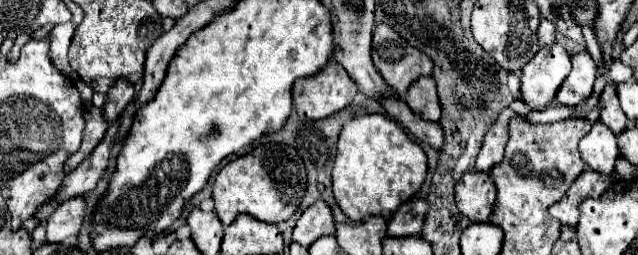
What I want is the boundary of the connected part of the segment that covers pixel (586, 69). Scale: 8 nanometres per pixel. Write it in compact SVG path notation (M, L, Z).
M588 52L574 54L572 70L570 70L568 78L564 80L564 84L560 86L560 90L556 92L556 102L564 104L564 106L582 104L592 94L596 72L598 72L598 68Z

